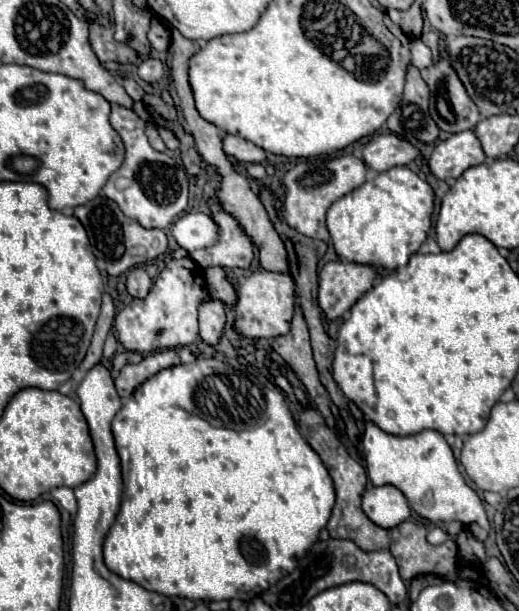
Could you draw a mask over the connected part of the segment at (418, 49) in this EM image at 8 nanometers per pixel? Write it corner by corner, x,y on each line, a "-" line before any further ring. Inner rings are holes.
413,39
413,47
411,47
411,63
419,69
429,67
431,61
431,49
421,41
421,39

